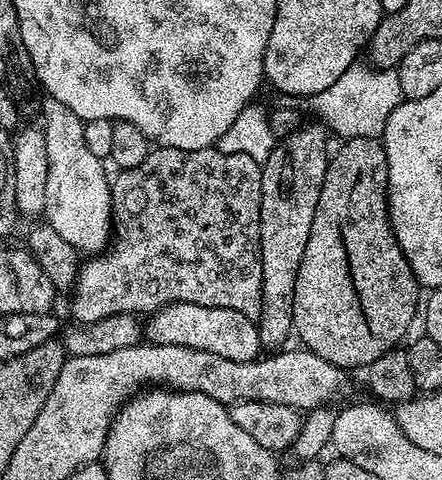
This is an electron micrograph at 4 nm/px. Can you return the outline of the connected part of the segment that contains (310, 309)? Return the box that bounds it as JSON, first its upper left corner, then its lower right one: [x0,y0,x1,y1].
[293,137,421,369]

